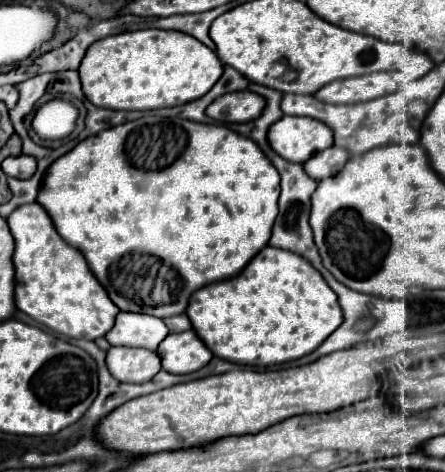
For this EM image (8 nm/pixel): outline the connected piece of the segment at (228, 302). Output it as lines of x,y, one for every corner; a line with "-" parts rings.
271,245
263,247
239,275
197,289
191,295
185,313
191,319
193,331
199,335
199,339
203,339
203,343
207,343
213,355
231,363
257,367
271,367
313,353
343,323
337,295
325,283
323,275
301,255
275,249

